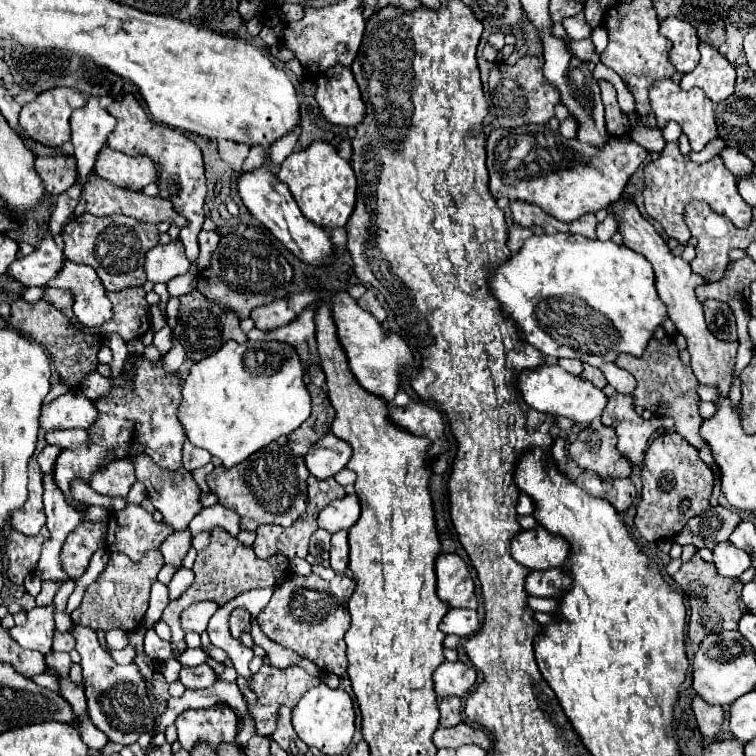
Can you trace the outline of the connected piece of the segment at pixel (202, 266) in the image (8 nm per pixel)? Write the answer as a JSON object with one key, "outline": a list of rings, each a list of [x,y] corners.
{"outline":[[[201,230],[198,235],[199,243],[199,259],[195,261],[199,271],[205,271],[211,263],[211,255],[217,248],[217,243],[220,241],[220,236],[216,230],[205,231]]]}

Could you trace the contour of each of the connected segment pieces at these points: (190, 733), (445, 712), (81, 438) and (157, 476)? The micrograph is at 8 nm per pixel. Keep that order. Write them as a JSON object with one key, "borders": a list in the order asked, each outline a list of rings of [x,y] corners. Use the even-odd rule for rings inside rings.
{"borders":[[[[225,705],[211,709],[189,709],[177,715],[177,741],[185,751],[205,739],[211,747],[217,749],[221,741],[233,743],[237,733],[237,715]]],[[[443,697],[443,699],[439,699],[439,713],[441,713],[441,719],[439,719],[441,727],[453,727],[453,725],[461,723],[463,721],[461,699],[459,697]]],[[[55,429],[45,433],[45,441],[49,445],[57,445],[59,449],[73,449],[89,441],[85,429]]],[[[147,455],[133,457],[133,465],[135,465],[137,479],[147,487],[147,497],[151,499],[155,509],[163,515],[163,521],[167,525],[171,525],[173,529],[185,529],[189,525],[189,521],[203,509],[203,505],[199,501],[201,489],[195,483],[191,471],[187,471],[183,467],[175,469],[175,471],[165,471],[161,467],[157,467]]]]}

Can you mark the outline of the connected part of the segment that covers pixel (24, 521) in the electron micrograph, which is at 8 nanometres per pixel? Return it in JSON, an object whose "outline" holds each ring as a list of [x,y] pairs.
{"outline":[[[35,457],[29,459],[27,471],[29,471],[29,497],[21,509],[15,509],[11,513],[9,525],[23,535],[37,535],[37,531],[45,525],[45,513],[43,513],[41,471],[37,467]]]}

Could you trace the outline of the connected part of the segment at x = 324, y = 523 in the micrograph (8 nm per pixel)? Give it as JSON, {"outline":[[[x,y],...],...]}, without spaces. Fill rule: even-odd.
{"outline":[[[347,495],[343,499],[337,499],[329,503],[317,517],[317,523],[321,529],[329,533],[337,533],[341,529],[349,529],[359,519],[359,499],[357,495]]]}

